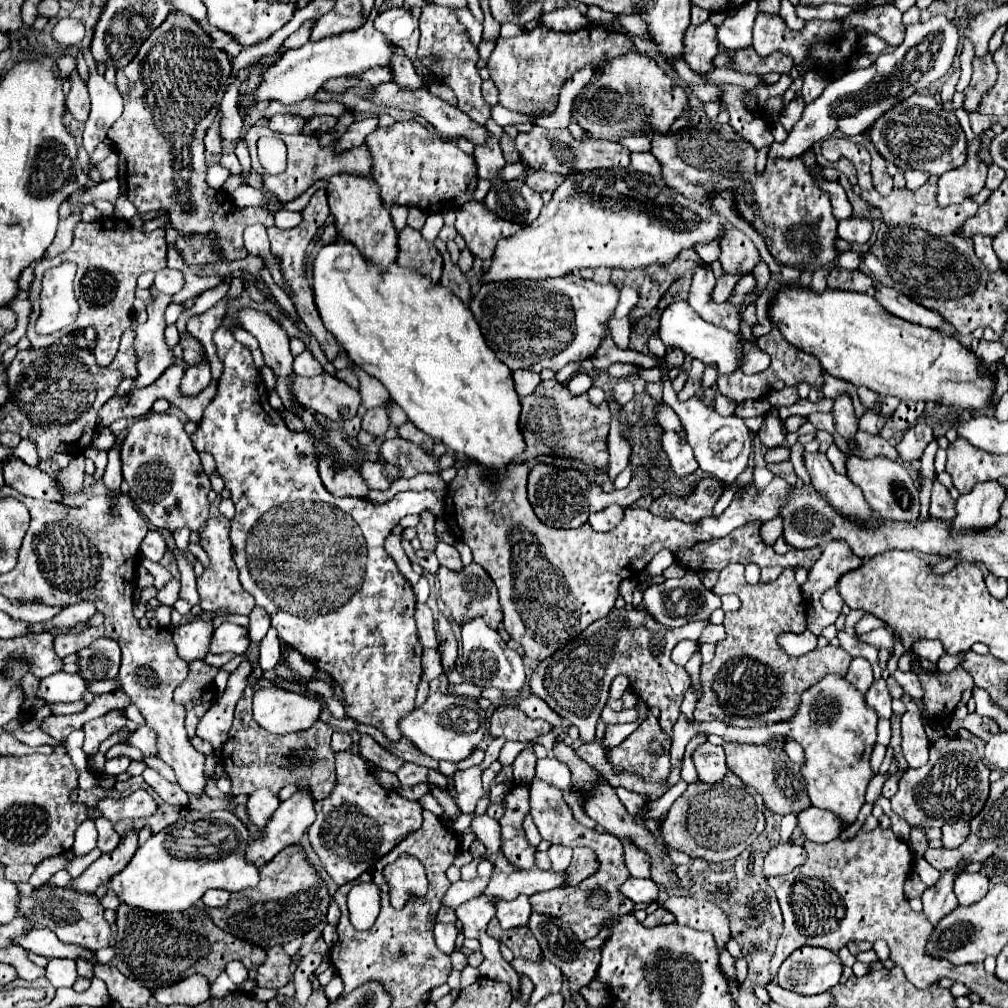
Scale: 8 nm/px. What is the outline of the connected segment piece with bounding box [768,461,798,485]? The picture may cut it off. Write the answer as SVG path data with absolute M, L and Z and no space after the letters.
M786 461L786 463L770 463L768 465L768 469L774 473L774 475L778 475L778 477L784 477L788 483L796 483L798 481L798 477L796 477L796 473L794 473L794 467L792 467L792 463L790 461Z

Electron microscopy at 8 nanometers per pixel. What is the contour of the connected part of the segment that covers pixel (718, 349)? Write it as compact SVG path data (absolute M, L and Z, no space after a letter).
M674 301L664 309L664 313L660 317L658 335L666 347L682 349L684 353L700 359L706 365L716 363L720 367L720 371L724 371L724 373L732 373L738 367L738 363L742 363L742 359L740 359L742 347L738 345L738 337L734 337L732 333L728 333L722 327L716 327L716 325L704 321L686 301Z

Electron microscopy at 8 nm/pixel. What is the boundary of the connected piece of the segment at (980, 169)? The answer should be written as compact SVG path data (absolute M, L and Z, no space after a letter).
M974 139L974 143L968 145L968 161L962 167L944 173L938 179L936 203L940 207L962 203L964 199L980 193L980 189L984 187L988 165L976 157L978 149L980 149L980 139Z

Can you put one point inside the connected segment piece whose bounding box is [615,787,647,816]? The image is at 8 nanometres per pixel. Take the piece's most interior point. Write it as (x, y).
(632, 801)

